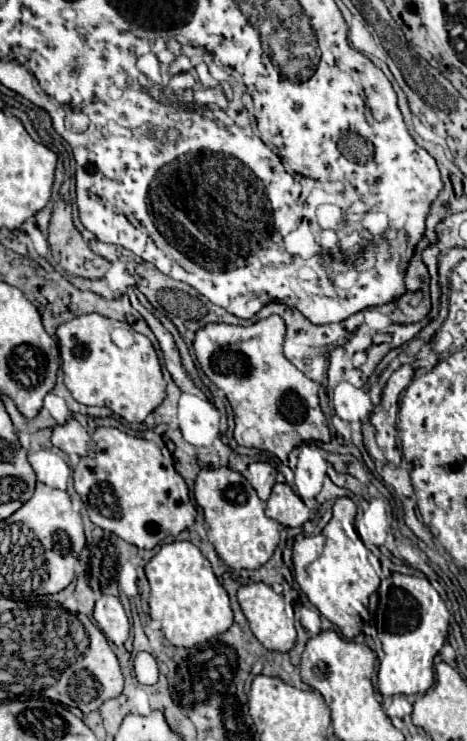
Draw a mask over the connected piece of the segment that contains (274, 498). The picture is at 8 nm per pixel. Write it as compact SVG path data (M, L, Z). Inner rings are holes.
M276 484L266 502L266 516L282 526L298 528L310 520L310 510L288 484Z

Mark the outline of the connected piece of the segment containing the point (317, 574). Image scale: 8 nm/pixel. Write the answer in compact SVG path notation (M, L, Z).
M338 498L334 504L334 516L322 532L296 540L292 552L294 578L300 590L322 616L342 630L346 638L358 636L363 631L363 625L372 620L367 606L370 596L378 590L381 582L377 574L380 561L373 558L371 551L360 540L354 528L354 516L356 504L350 498Z

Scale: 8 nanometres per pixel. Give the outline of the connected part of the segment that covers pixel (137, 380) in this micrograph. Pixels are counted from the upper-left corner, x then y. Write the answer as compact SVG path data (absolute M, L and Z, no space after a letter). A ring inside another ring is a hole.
M86 314L60 324L56 336L64 384L76 402L84 406L108 406L128 422L144 422L144 418L166 398L166 382L162 378L158 354L152 342L130 324Z

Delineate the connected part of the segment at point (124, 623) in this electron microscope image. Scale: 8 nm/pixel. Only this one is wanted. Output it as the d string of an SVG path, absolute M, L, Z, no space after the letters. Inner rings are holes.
M102 596L94 606L94 618L104 636L116 646L122 646L128 640L130 620L116 596Z

